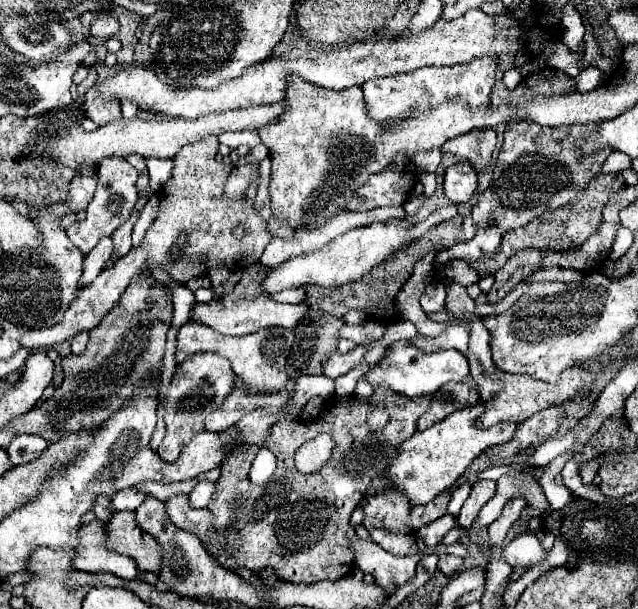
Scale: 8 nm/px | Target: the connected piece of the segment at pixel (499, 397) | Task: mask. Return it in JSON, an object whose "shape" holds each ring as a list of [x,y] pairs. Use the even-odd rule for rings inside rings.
{"shape":[[[449,284],[447,286],[447,312],[461,324],[467,324],[471,328],[471,356],[469,356],[469,366],[471,366],[471,376],[477,384],[477,390],[481,394],[481,404],[485,406],[483,414],[477,418],[477,428],[489,428],[499,422],[511,422],[511,424],[521,424],[523,420],[531,418],[539,410],[545,410],[555,404],[563,404],[563,400],[579,396],[579,390],[585,386],[587,372],[579,368],[569,368],[561,374],[561,380],[557,384],[547,384],[541,380],[527,380],[527,376],[511,376],[507,372],[501,372],[495,362],[491,360],[491,350],[489,350],[489,332],[483,328],[477,316],[461,316],[461,312],[473,310],[475,302],[469,298],[467,290],[461,284]]]}

